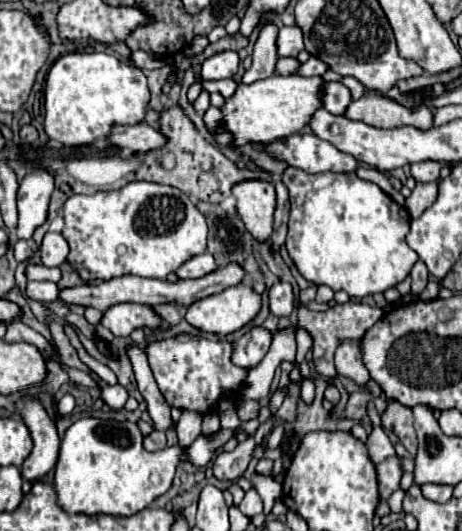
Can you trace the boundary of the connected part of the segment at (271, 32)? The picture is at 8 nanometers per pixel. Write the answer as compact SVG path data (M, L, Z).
M265 22L261 26L259 38L253 46L253 64L243 74L243 84L253 84L273 74L277 62L277 32L279 28L273 22Z

